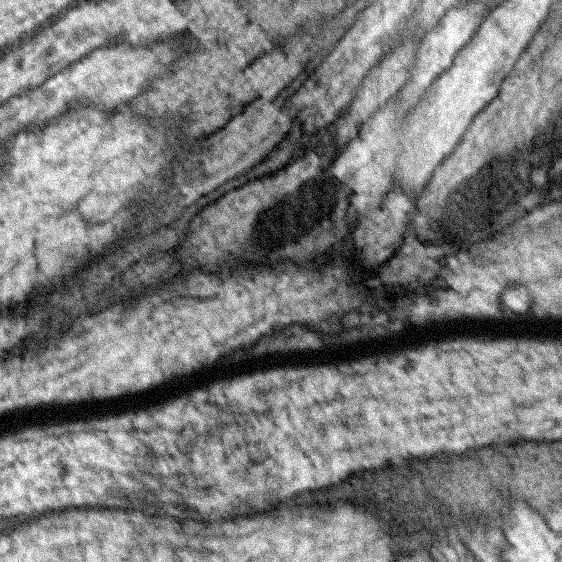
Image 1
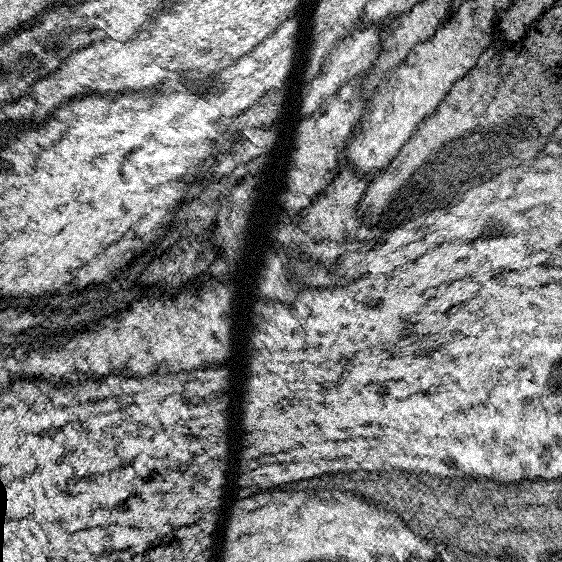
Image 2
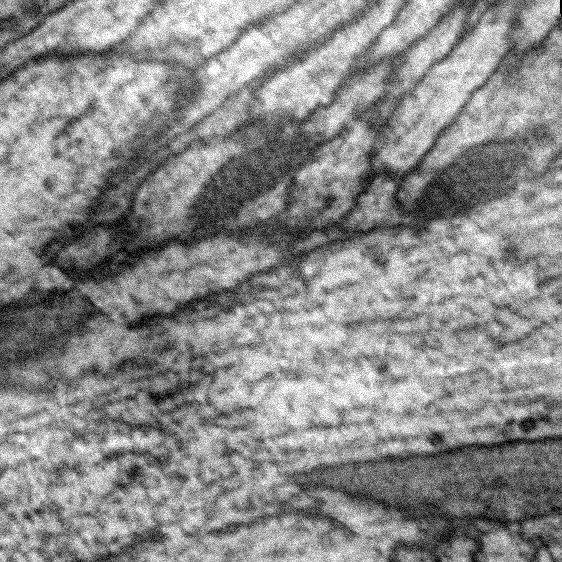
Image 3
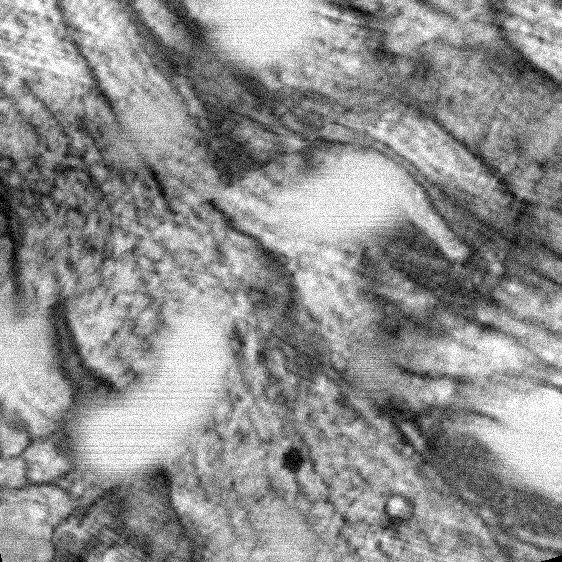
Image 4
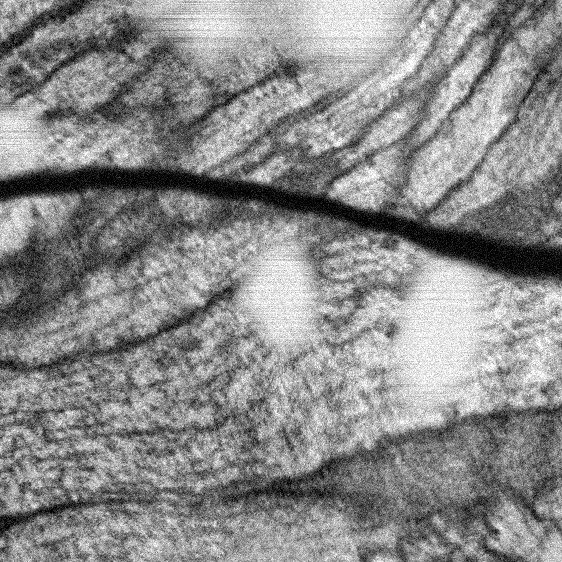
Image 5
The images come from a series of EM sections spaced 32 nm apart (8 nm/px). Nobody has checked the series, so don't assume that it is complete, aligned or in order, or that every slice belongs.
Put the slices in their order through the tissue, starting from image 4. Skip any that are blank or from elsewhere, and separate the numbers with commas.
4, 1, 5, 2, 3

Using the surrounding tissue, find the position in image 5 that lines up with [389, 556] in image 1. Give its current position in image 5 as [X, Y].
[354, 551]

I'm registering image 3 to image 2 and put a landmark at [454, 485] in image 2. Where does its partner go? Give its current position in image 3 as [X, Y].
[438, 458]

